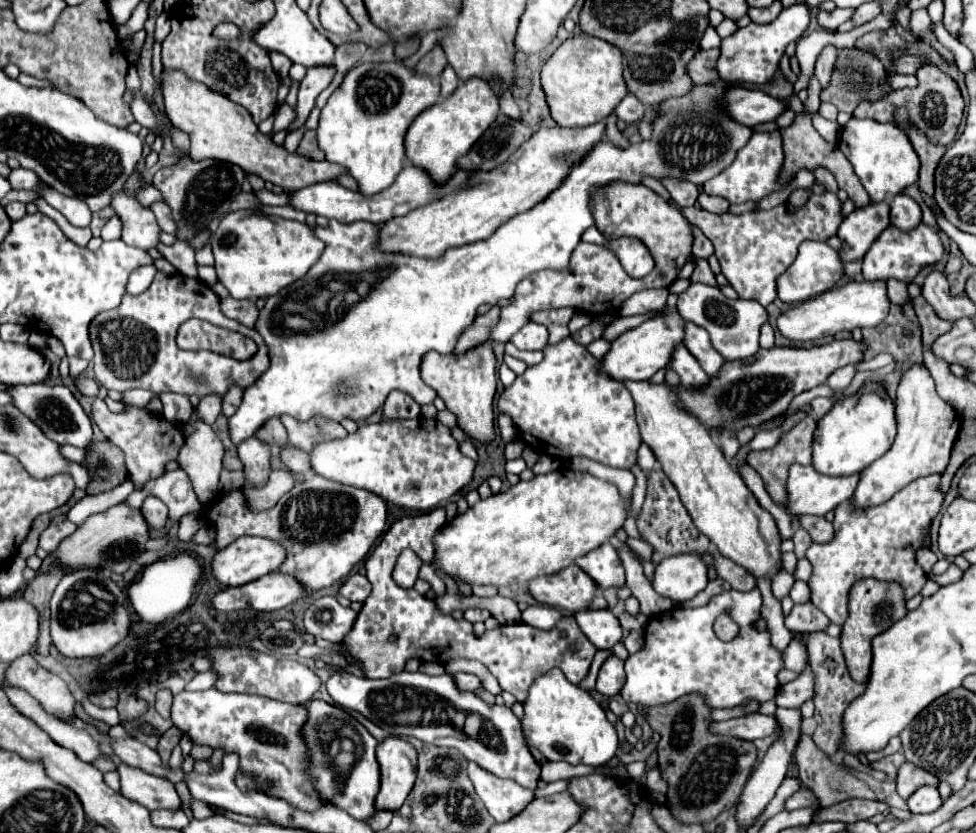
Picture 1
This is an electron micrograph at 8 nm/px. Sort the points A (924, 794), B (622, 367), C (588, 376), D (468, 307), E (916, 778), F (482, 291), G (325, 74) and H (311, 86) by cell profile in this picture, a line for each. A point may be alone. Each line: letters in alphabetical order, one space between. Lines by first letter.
A
B
C
D F
E
G H

